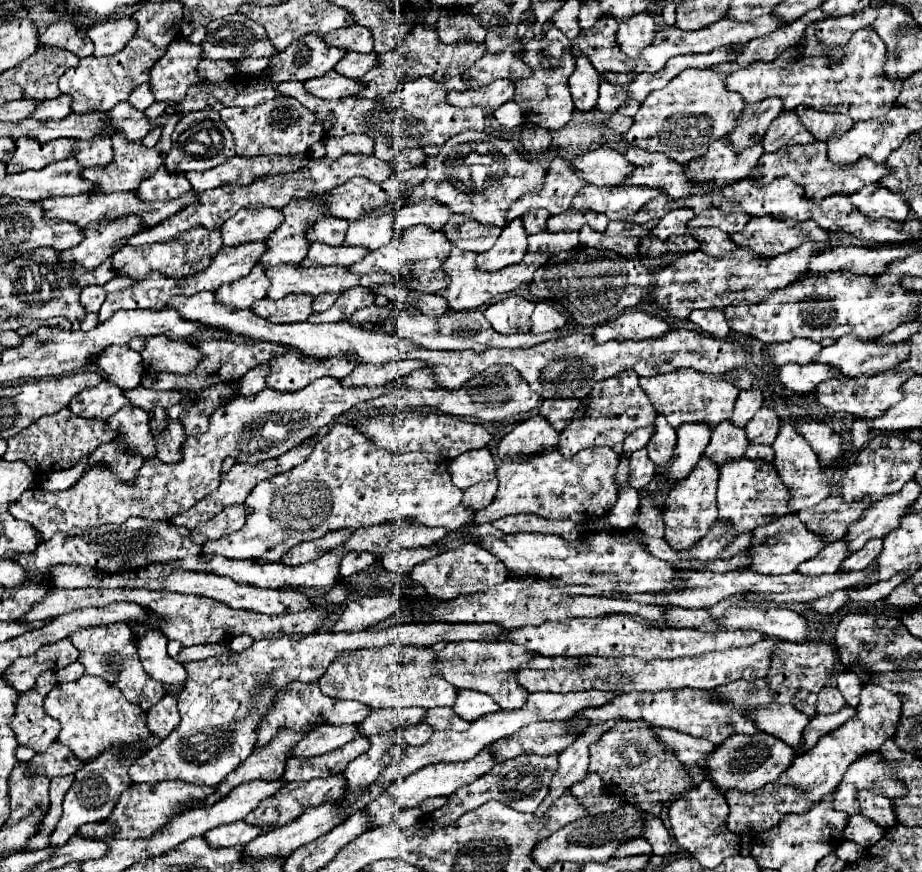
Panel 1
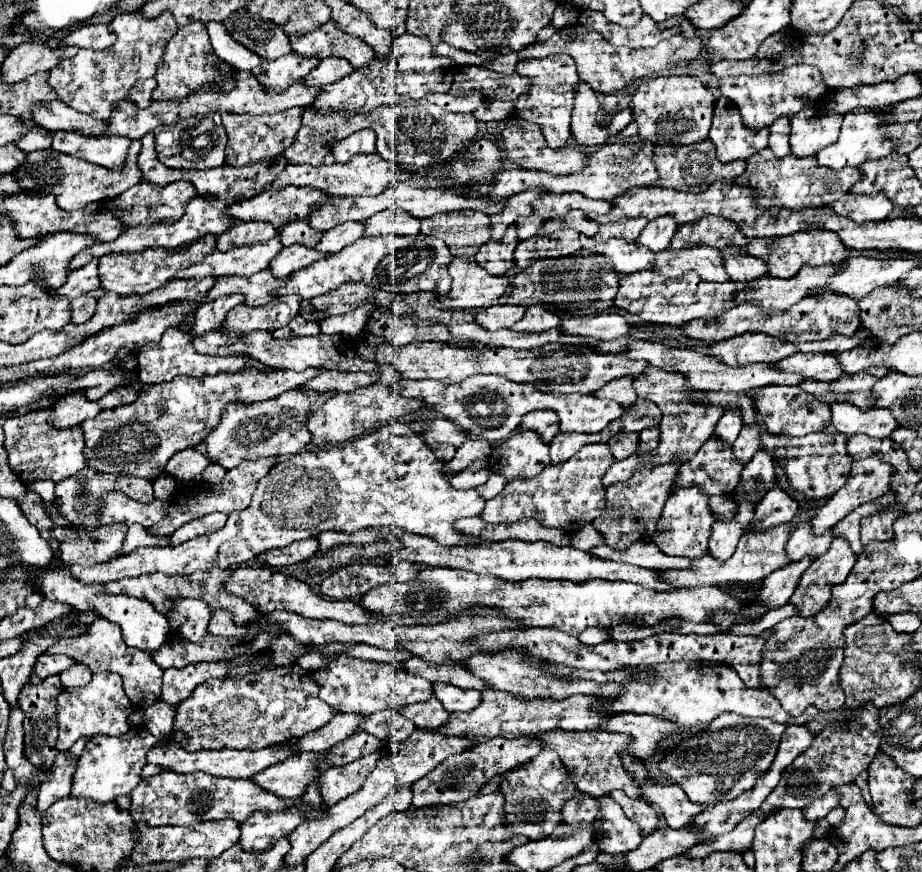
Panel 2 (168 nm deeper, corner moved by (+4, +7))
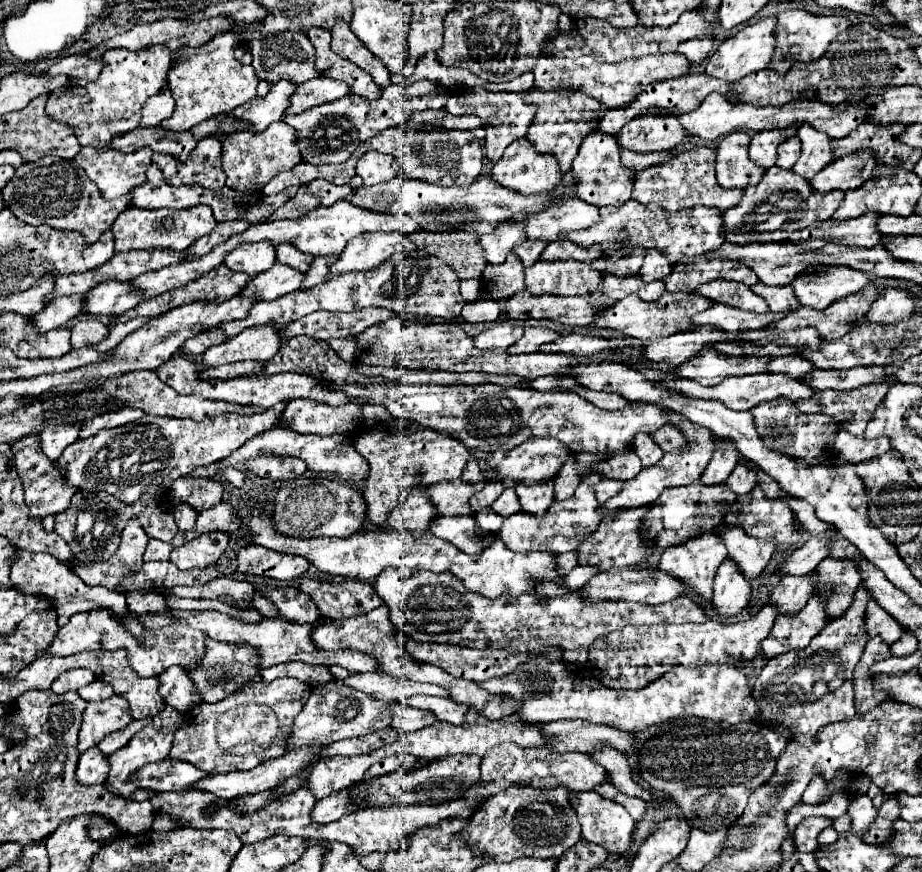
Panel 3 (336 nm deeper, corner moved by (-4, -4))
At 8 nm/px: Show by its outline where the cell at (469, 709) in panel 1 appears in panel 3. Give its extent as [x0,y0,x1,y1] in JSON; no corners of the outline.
[403,696,467,726]

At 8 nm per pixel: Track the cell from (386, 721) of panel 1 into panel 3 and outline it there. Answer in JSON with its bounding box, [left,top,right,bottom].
[191,748,321,800]

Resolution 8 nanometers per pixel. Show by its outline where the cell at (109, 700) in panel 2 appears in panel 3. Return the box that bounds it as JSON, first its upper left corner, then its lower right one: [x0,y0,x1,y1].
[79,696,131,752]

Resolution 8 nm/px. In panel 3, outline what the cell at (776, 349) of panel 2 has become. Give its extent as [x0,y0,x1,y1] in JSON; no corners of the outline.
[677,348,749,386]

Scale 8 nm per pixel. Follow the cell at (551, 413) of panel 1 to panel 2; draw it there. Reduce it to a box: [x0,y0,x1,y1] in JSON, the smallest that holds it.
[521,409,559,443]

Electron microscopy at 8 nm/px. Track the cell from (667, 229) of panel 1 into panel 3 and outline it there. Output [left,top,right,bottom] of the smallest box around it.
[639,252,673,282]

